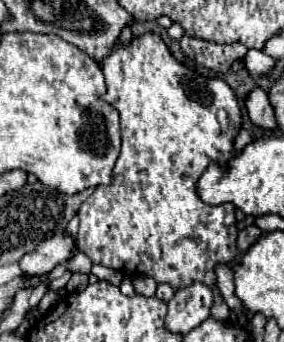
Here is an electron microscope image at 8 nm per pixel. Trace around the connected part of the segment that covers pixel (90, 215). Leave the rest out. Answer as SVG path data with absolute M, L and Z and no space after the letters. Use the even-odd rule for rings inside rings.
M156 33L132 39L130 47L116 43L112 53L102 61L102 71L108 85L104 101L120 113L122 151L112 169L112 183L98 185L78 209L78 249L88 255L92 263L112 267L124 275L146 275L156 283L168 283L174 289L190 287L194 281L200 281L214 293L212 317L228 323L230 309L216 287L214 269L218 263L230 263L238 257L236 207L232 203L216 207L206 205L198 197L196 185L210 163L216 161L226 165L238 153L234 149L234 137L240 131L242 113L236 95L226 81L200 77L186 65L180 65Z

